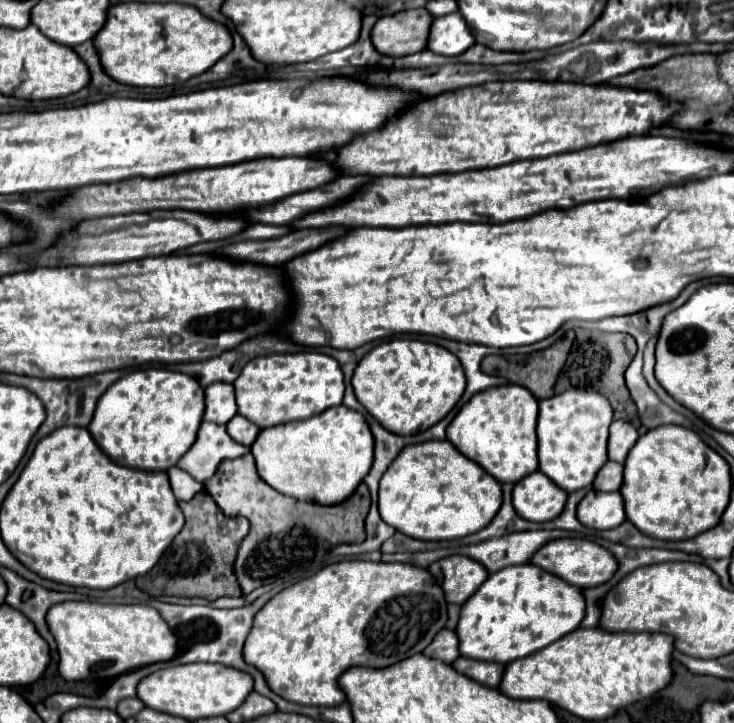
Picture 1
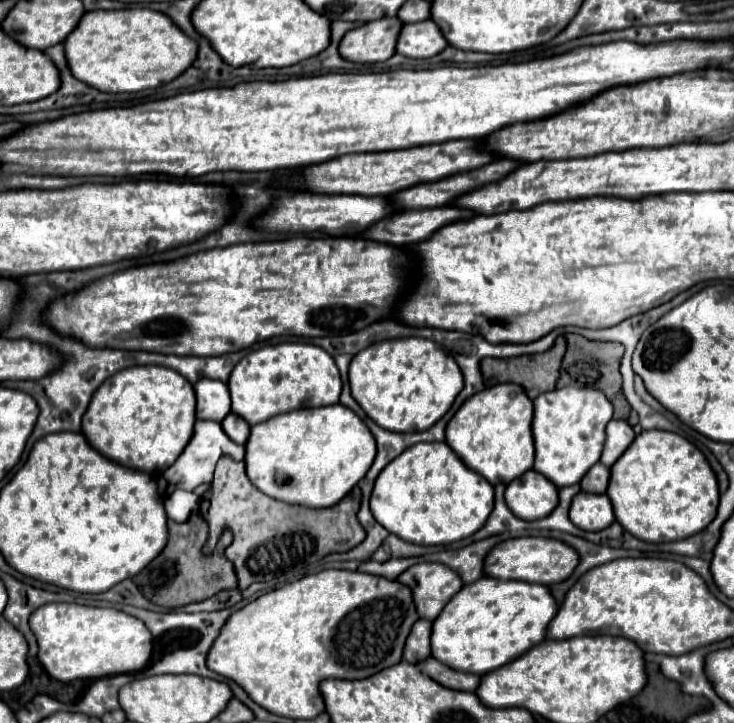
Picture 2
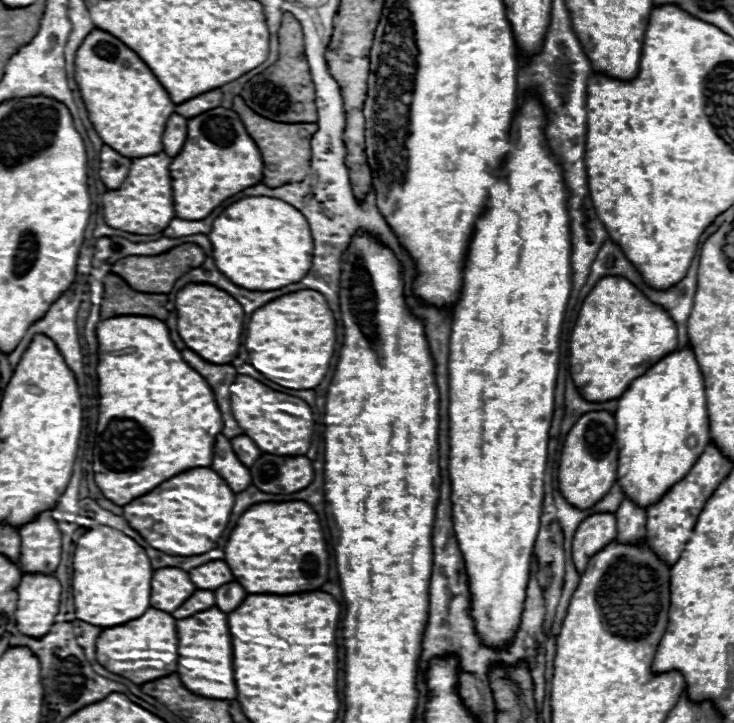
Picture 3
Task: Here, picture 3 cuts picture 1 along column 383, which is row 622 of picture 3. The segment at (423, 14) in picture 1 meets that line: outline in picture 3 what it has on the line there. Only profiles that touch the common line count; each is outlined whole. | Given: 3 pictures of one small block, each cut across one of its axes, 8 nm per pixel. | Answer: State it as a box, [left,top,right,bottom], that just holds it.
[18,574,62,636]

